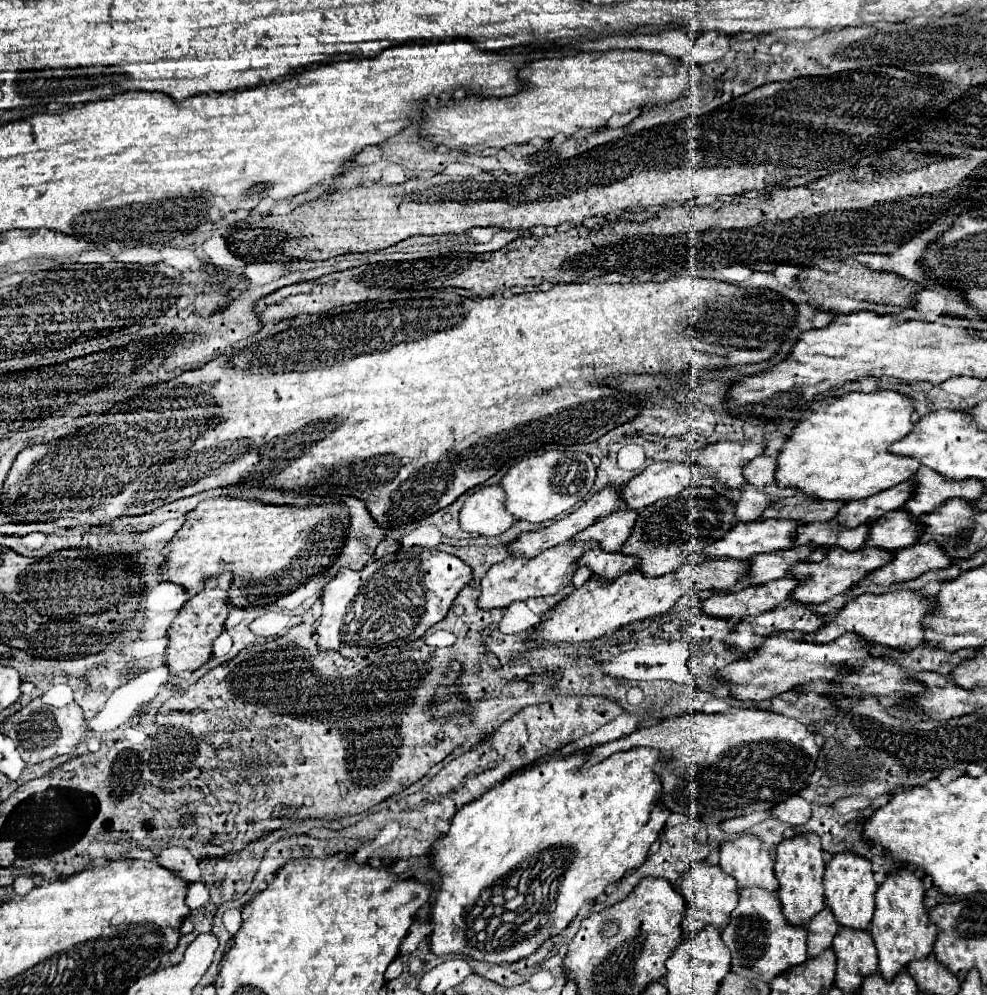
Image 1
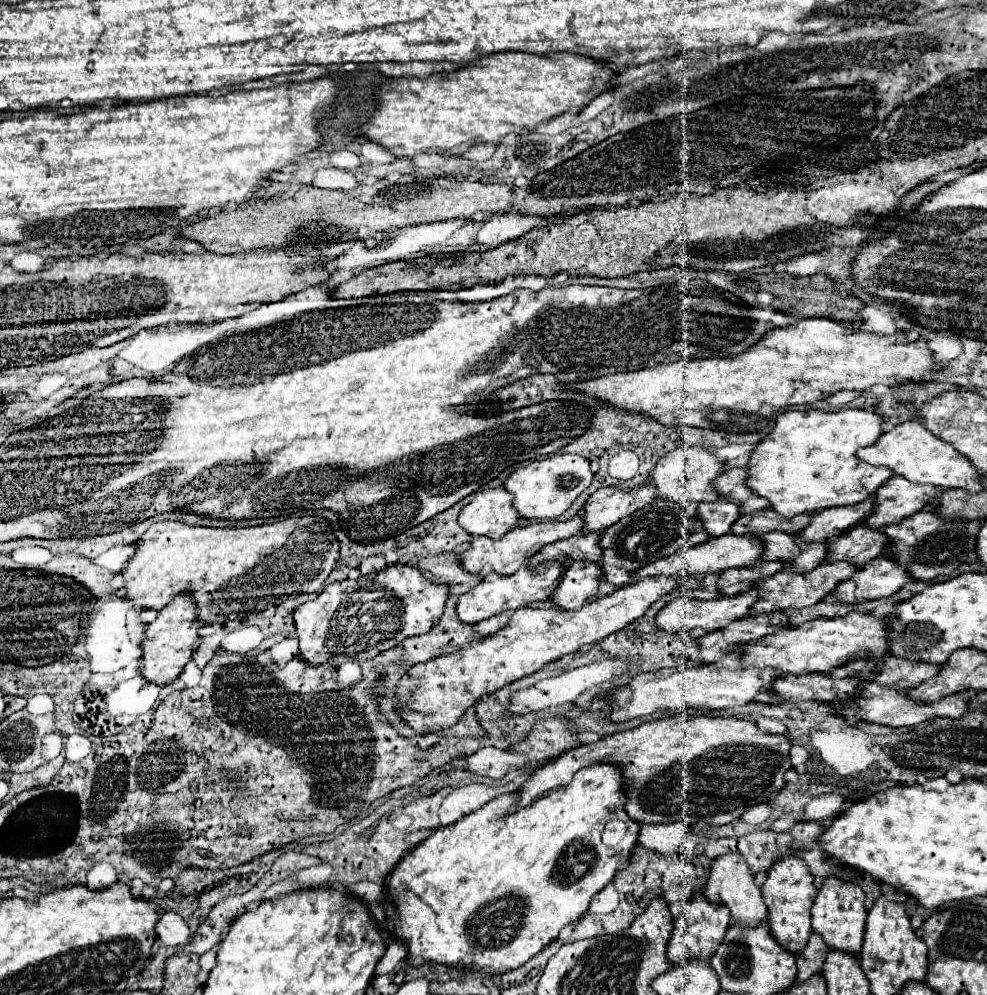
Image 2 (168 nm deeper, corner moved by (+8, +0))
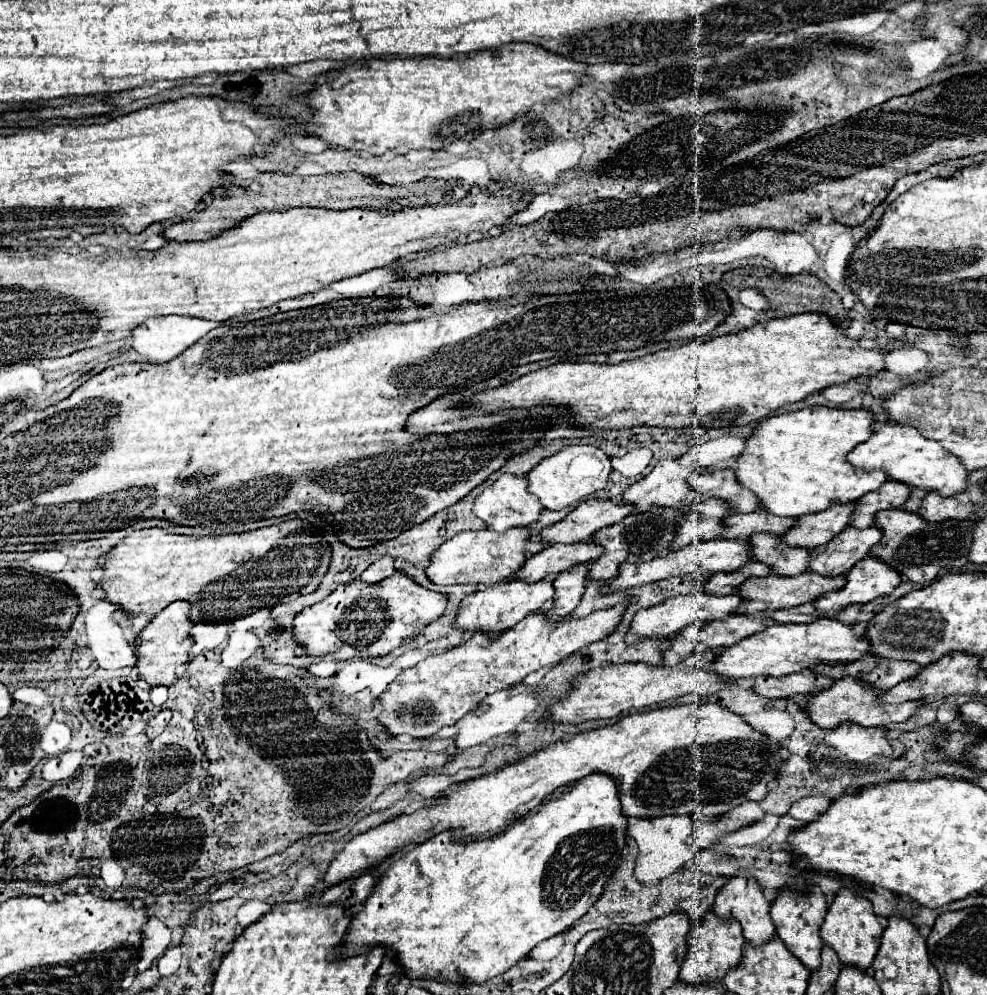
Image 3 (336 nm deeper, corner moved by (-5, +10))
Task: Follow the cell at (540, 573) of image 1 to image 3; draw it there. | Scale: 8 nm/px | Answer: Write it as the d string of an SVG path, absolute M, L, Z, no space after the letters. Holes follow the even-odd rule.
M548 578L534 582L534 584L526 584L520 580L514 580L514 582L504 580L498 584L486 586L474 594L468 594L460 602L460 608L454 620L454 628L464 630L464 632L488 632L490 636L496 636L496 634L502 634L502 630L516 626L516 622L526 618L526 614L540 612L552 596L554 596L554 588Z

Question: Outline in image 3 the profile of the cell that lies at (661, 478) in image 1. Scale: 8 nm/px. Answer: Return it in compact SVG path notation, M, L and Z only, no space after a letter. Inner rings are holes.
M584 500L564 520L544 528L534 540L544 544L574 544L584 542L596 530L622 522L632 514L630 504L616 504L612 500Z

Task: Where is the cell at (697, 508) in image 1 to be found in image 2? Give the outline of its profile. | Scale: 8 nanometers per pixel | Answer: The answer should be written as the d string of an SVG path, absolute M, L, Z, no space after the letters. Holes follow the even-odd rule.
M657 498L649 506L621 518L617 524L603 532L599 542L603 550L603 580L615 586L625 586L627 582L631 582L631 574L645 564L665 558L679 548L693 548L703 542L707 542L707 532L697 516L697 504L689 502L683 506Z

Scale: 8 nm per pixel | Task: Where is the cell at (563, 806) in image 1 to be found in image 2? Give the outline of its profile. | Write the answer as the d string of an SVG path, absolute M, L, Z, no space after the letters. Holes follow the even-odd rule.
M591 764L589 768L579 770L575 774L575 778L571 780L571 784L545 792L543 796L535 798L529 806L517 808L519 806L519 792L509 792L509 794L501 794L501 796L493 798L483 808L463 816L455 824L439 826L427 840L417 844L395 866L391 880L389 880L389 894L391 894L393 904L395 904L395 918L393 918L395 936L401 938L403 942L407 942L409 964L419 966L425 962L439 962L439 964L447 964L447 966L461 966L461 968L469 968L469 970L479 970L485 974L503 974L503 972L509 972L513 968L519 968L529 958L533 958L539 950L549 946L567 924L575 922L577 918L581 918L587 912L591 898L613 880L617 866L631 856L631 850L635 848L637 838L639 838L641 824L627 816L625 800L627 800L627 794L625 794L623 770L617 764Z

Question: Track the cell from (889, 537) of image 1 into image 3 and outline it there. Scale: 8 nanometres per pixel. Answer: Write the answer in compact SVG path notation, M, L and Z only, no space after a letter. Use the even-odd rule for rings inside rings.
M848 526L828 544L810 550L808 572L818 572L822 576L846 574L858 560L868 556L868 550L878 544L882 530L870 526L864 530Z

